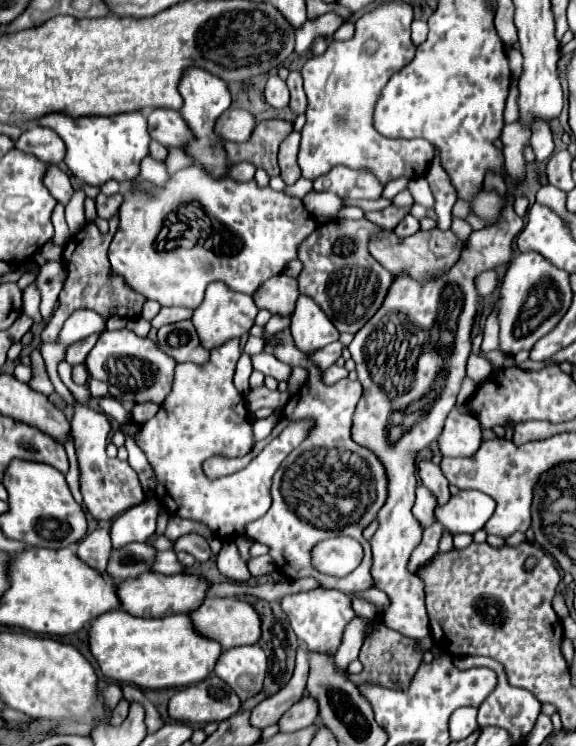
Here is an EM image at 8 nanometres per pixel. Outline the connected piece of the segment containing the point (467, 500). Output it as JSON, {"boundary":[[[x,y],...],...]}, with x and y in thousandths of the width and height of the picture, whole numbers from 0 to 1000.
{"boundary":[[[795,658],[781,672],[757,682],[757,696],[785,717],[826,714],[858,688],[858,669],[837,658]]]}

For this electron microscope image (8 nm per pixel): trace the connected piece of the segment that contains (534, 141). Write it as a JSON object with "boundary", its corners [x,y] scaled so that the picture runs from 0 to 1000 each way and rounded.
{"boundary":[[[927,162],[924,166],[920,196],[929,206],[931,216],[951,214],[962,201],[962,190],[955,169],[946,162]]]}

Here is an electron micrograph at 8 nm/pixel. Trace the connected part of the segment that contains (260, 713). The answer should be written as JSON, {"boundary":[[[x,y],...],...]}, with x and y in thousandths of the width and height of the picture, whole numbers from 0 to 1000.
{"boundary":[[[517,867],[517,881],[514,881],[514,897],[507,910],[472,934],[458,937],[438,950],[438,972],[448,977],[458,977],[465,972],[479,972],[486,958],[500,953],[514,940],[521,940],[528,924],[531,924],[531,910],[535,910],[535,881],[531,881],[531,867]]]}

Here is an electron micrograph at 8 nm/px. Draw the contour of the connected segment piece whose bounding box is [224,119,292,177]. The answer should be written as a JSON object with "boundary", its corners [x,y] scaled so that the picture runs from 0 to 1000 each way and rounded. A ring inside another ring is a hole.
{"boundary":[[[462,160],[451,162],[438,184],[424,192],[389,192],[399,218],[434,216],[444,224],[455,224],[469,237],[486,235],[483,227],[483,194],[507,178],[507,165],[493,160]]]}

